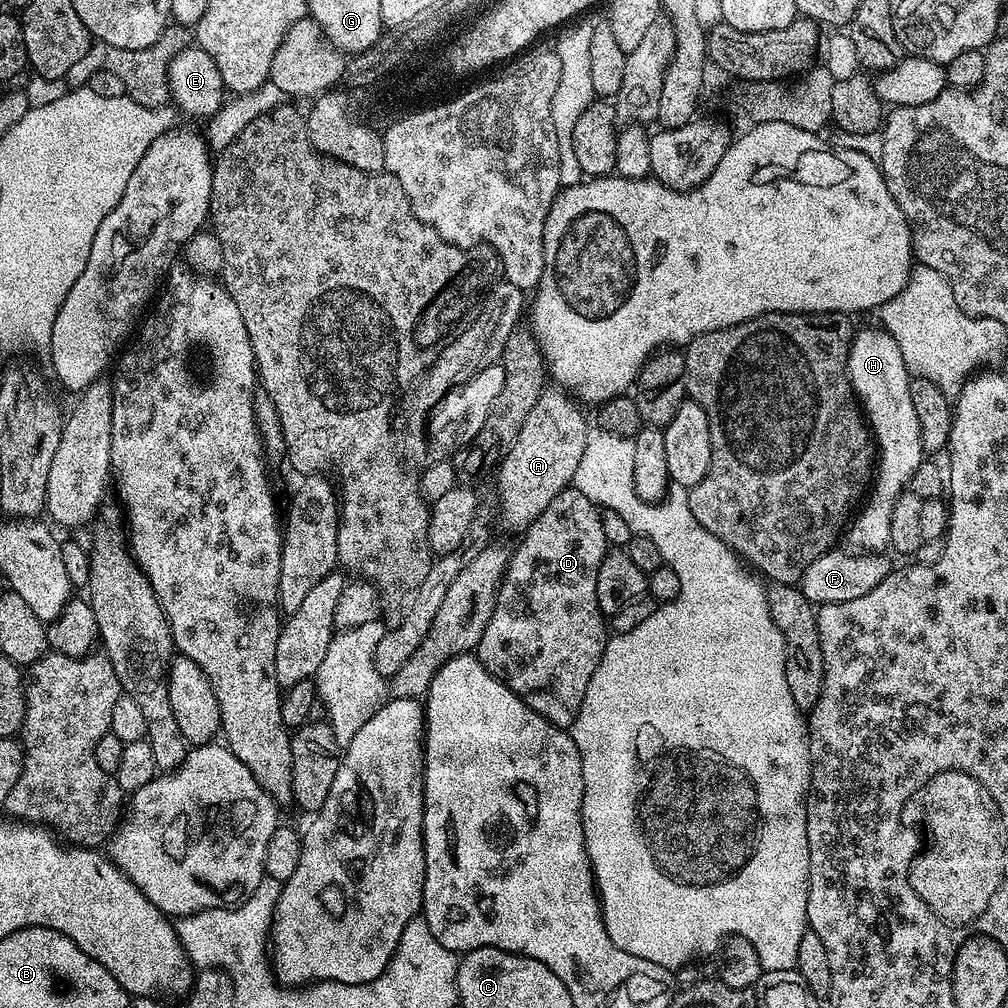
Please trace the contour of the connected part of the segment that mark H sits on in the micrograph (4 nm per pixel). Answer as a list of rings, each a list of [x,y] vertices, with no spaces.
[[[875,327],[864,328],[861,332],[859,329],[853,335],[848,351],[848,380],[862,405],[878,449],[878,471],[874,476],[872,505],[868,512],[857,511],[846,529],[846,540],[848,536],[849,542],[853,544],[851,547],[860,554],[880,554],[889,547],[890,510],[894,510],[894,502],[911,485],[912,475],[926,458],[918,414],[910,398],[910,373],[906,362],[902,362],[902,350],[898,350],[898,342],[894,342],[894,338],[890,338],[883,327]]]

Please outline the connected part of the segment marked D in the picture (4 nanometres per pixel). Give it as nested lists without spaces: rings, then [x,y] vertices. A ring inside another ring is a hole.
[[[569,486],[557,494],[554,500],[546,506],[546,510],[542,510],[542,514],[535,516],[531,524],[523,529],[521,536],[524,537],[521,538],[520,545],[511,549],[508,566],[497,590],[493,613],[490,614],[490,620],[482,633],[481,641],[475,648],[474,655],[477,660],[482,662],[482,666],[491,676],[501,680],[510,690],[514,690],[514,694],[518,694],[518,698],[522,698],[522,702],[526,702],[526,706],[530,706],[530,710],[542,714],[542,718],[546,718],[554,726],[568,730],[576,720],[578,710],[582,706],[582,698],[586,698],[586,686],[590,686],[590,678],[594,674],[594,670],[598,670],[598,662],[602,662],[604,647],[608,645],[609,633],[606,631],[606,617],[598,606],[598,570],[602,566],[604,556],[610,550],[610,546],[606,542],[606,534],[602,534],[602,522],[597,505],[592,504],[590,498],[582,495],[575,486]]]

